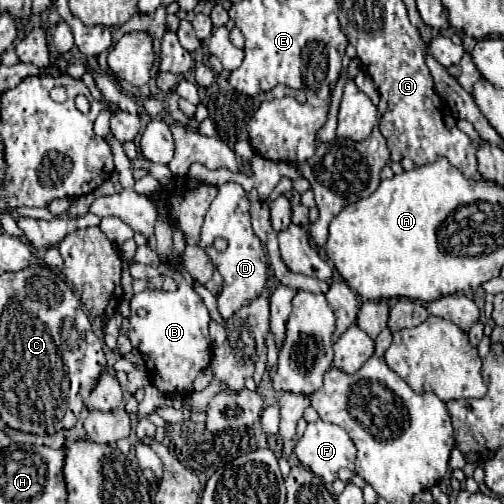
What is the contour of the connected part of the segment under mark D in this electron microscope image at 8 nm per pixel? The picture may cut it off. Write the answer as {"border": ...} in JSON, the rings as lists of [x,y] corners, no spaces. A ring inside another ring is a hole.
{"border":[[[227,182],[227,184],[219,186],[219,194],[211,202],[211,208],[205,216],[199,246],[207,252],[207,256],[213,260],[213,264],[217,266],[217,270],[223,276],[223,288],[221,288],[221,294],[217,296],[217,306],[219,306],[219,312],[223,318],[229,318],[231,314],[235,314],[239,308],[247,306],[251,300],[255,300],[255,296],[261,294],[261,290],[267,282],[267,258],[265,258],[265,250],[261,246],[259,236],[255,236],[255,232],[251,228],[249,200],[247,200],[245,190],[239,184]],[[217,236],[227,240],[225,252],[215,250],[213,240]]]}

